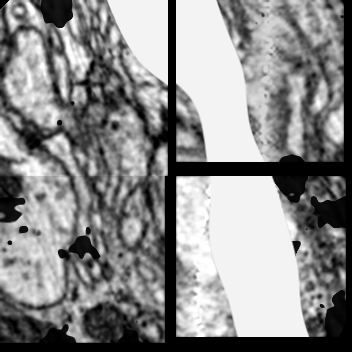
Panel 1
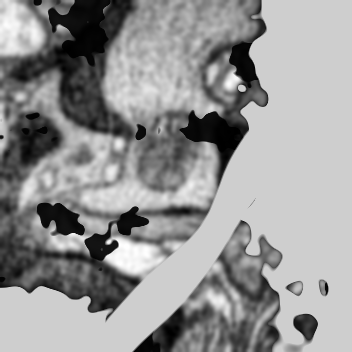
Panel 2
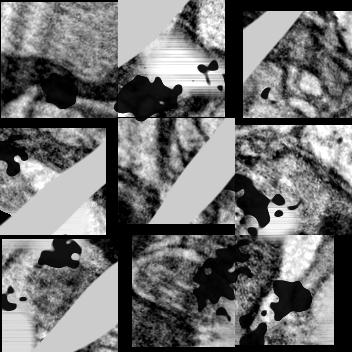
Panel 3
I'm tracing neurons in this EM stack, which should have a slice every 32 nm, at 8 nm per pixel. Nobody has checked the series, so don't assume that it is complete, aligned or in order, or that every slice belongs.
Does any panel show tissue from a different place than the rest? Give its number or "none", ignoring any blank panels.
1

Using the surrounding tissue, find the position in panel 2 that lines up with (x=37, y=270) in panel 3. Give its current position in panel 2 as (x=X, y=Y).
(x=166, y=188)

